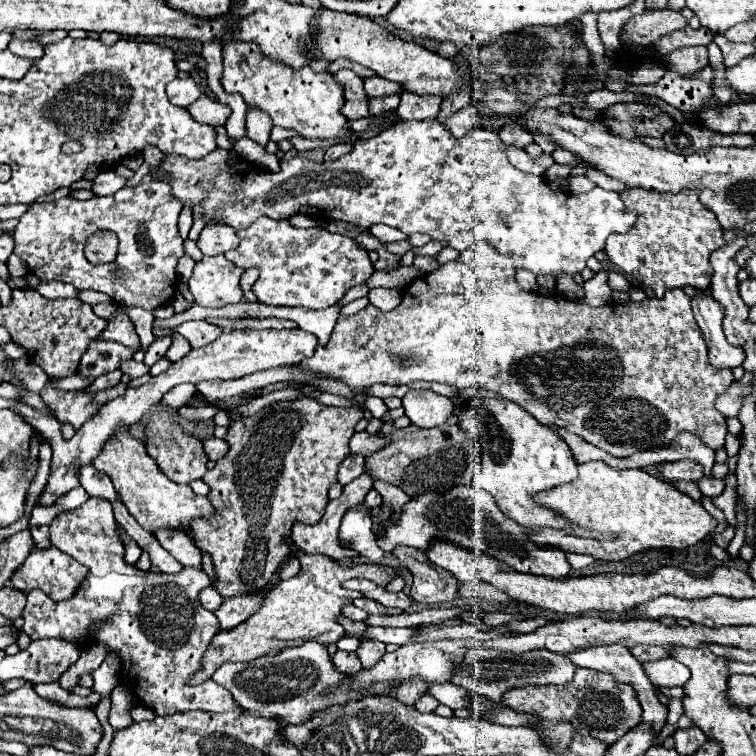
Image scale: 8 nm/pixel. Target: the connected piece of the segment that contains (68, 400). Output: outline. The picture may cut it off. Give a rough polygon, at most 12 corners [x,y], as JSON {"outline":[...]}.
{"outline":[[51,384],[41,398],[59,422],[81,424],[99,410],[93,394],[63,392]]}

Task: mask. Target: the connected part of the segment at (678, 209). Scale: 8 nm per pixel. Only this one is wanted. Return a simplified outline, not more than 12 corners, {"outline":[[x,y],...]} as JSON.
{"outline":[[621,192],[613,264],[661,298],[707,290],[725,238],[697,192]]}

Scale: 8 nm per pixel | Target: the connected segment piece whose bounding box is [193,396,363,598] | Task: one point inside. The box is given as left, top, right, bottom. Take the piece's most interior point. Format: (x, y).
(281, 462)

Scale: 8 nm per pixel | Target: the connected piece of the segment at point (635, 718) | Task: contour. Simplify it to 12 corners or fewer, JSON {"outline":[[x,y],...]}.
{"outline":[[577,668],[503,694],[555,754],[575,734],[611,746],[641,722],[633,686]]}

